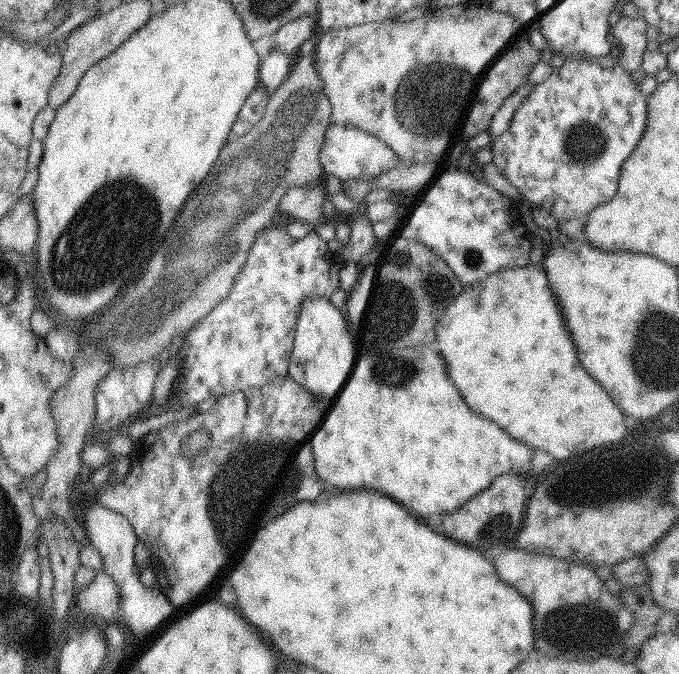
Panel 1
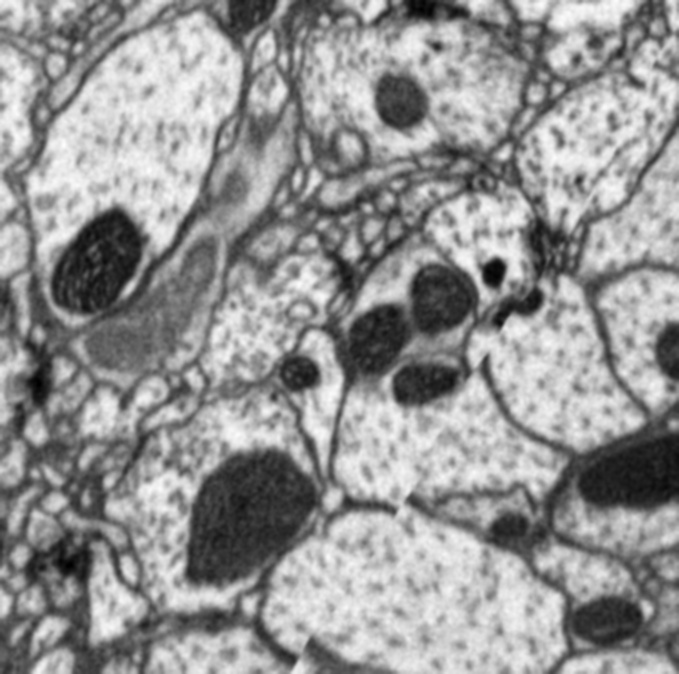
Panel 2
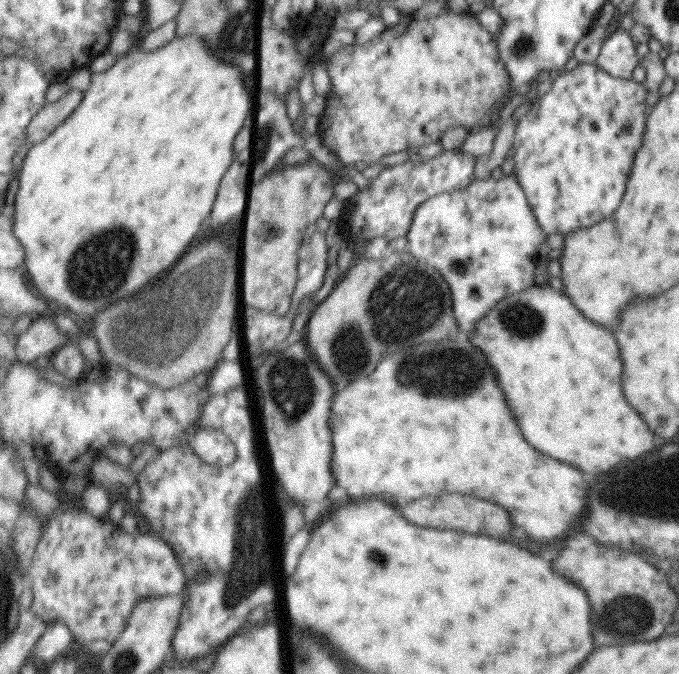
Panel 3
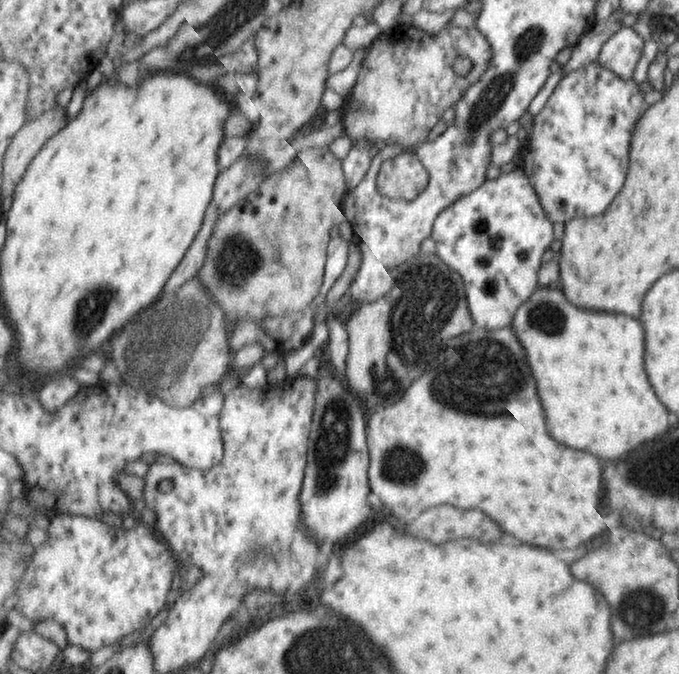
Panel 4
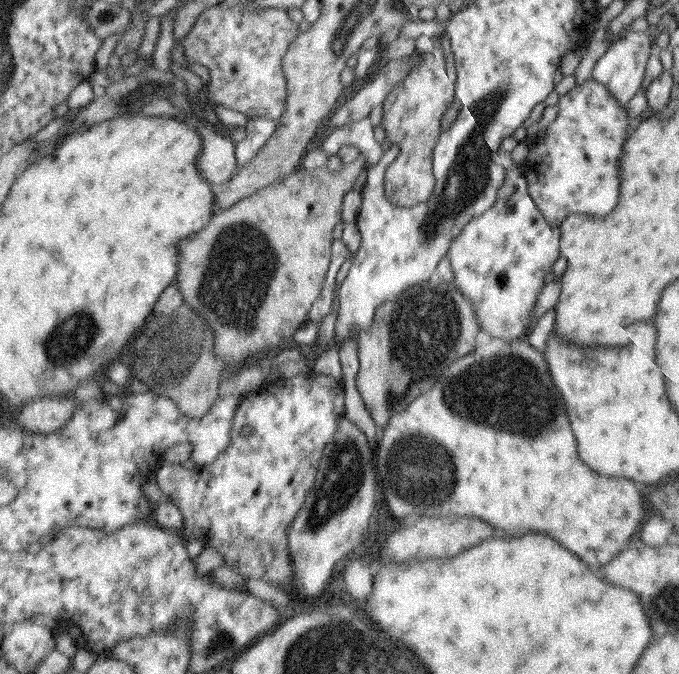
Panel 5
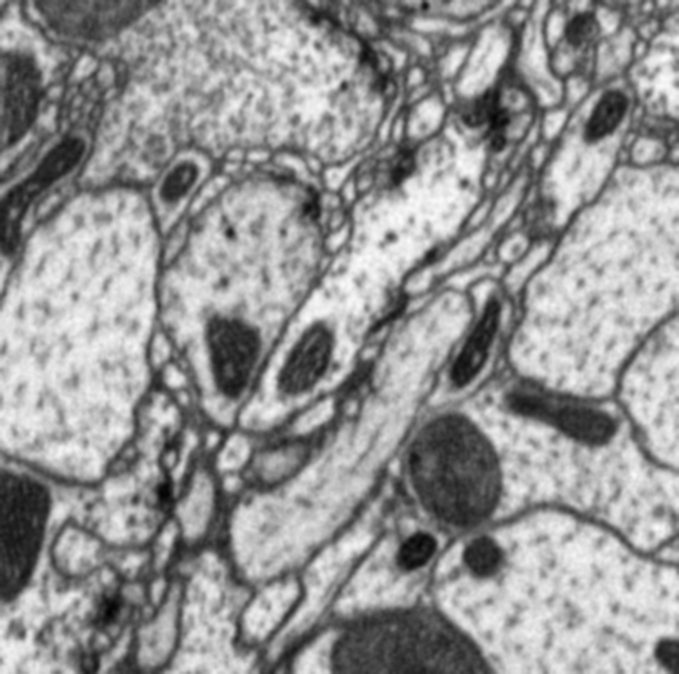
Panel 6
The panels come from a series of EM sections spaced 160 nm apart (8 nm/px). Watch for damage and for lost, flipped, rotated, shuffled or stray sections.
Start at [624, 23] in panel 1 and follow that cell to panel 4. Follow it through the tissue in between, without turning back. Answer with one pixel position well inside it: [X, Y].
[621, 54]

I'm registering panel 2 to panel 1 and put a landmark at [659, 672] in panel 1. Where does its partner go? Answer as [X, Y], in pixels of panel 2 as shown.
[667, 673]

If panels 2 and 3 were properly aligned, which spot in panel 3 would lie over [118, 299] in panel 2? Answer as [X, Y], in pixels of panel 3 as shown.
[129, 278]

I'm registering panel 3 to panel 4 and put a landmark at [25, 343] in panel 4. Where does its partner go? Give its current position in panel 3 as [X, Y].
[29, 320]

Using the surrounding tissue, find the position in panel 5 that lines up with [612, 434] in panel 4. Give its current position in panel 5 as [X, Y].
[619, 454]

